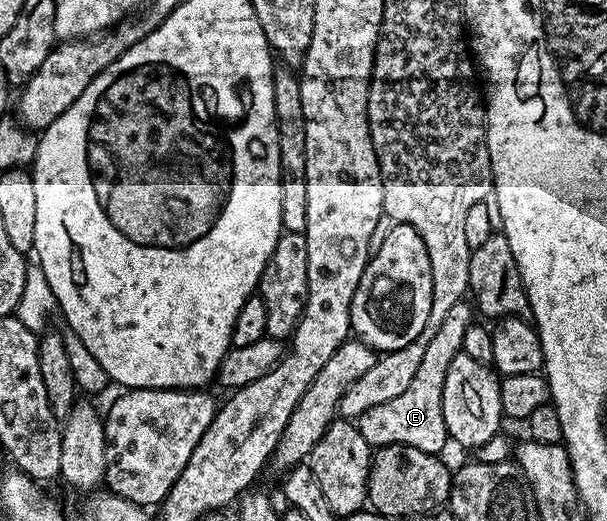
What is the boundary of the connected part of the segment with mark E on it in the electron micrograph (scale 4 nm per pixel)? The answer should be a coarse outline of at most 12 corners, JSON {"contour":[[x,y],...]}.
{"contour":[[454,305],[398,397],[358,420],[372,448],[440,455],[446,369],[474,307]]}

